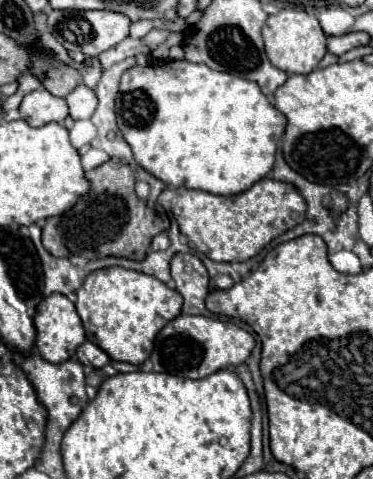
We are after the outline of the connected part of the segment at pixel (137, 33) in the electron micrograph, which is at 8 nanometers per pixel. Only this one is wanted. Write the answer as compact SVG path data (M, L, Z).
M138 20L130 26L130 36L132 38L142 38L154 28L154 20Z

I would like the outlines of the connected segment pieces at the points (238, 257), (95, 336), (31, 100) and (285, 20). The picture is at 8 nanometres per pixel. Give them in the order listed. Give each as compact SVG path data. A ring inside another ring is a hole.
M262 178L250 190L246 190L242 194L234 194L234 196L216 196L216 194L210 194L210 192L190 190L190 188L166 188L158 196L158 202L164 208L174 208L172 210L176 214L174 218L180 226L180 232L186 236L188 246L196 252L206 254L214 262L244 262L244 260L250 260L270 240L284 234L286 230L294 228L296 224L300 224L304 220L304 214L306 214L306 202L298 194L296 186L286 184L286 182L278 182L278 180L272 180L272 178Z
M120 266L88 274L76 296L76 310L82 318L86 338L96 342L112 360L130 364L142 364L150 356L156 334L182 310L182 296L176 290L150 274Z
M40 88L36 94L26 94L20 104L20 118L30 126L40 128L50 122L64 122L68 116L68 106L64 98L56 98L48 94L48 90Z
M284 8L278 14L268 16L264 28L262 28L262 36L264 36L264 46L266 46L266 54L268 60L284 70L286 74L310 74L318 62L324 58L326 50L326 34L320 28L320 22L312 16L306 14L304 10L296 10L296 8Z

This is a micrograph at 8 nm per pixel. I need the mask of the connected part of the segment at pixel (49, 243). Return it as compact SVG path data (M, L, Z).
M108 160L102 166L88 170L86 180L90 182L88 194L84 194L70 210L60 216L48 218L42 228L44 248L58 258L72 254L88 260L122 256L130 260L142 260L152 238L164 230L160 218L142 202L134 192L134 172L120 160Z

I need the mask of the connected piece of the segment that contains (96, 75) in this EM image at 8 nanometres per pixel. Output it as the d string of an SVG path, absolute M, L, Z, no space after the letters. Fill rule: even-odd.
M88 60L86 64L84 64L84 68L82 68L82 78L84 78L84 84L88 86L88 88L96 88L96 84L98 84L98 80L100 80L100 76L102 76L102 70L100 70L100 64L96 62L96 60Z

